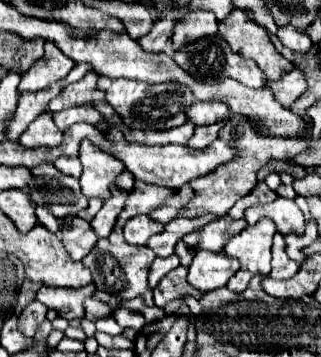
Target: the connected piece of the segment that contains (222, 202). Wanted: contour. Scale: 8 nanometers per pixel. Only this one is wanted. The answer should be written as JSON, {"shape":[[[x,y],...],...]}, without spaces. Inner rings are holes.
{"shape":[[[231,114],[229,122],[221,128],[219,138],[225,140],[227,144],[235,146],[239,150],[239,156],[223,166],[219,166],[217,170],[213,170],[209,176],[203,176],[199,180],[191,180],[191,188],[195,190],[195,200],[191,200],[187,204],[187,208],[183,208],[183,212],[179,216],[201,216],[205,212],[217,214],[217,216],[225,216],[229,212],[229,208],[245,194],[249,194],[255,184],[257,184],[257,172],[261,166],[265,166],[269,160],[291,160],[291,156],[295,156],[297,152],[305,150],[305,146],[299,144],[299,140],[287,140],[287,138],[271,138],[271,136],[261,136],[257,132],[251,130],[247,118],[243,118],[241,114]]]}

